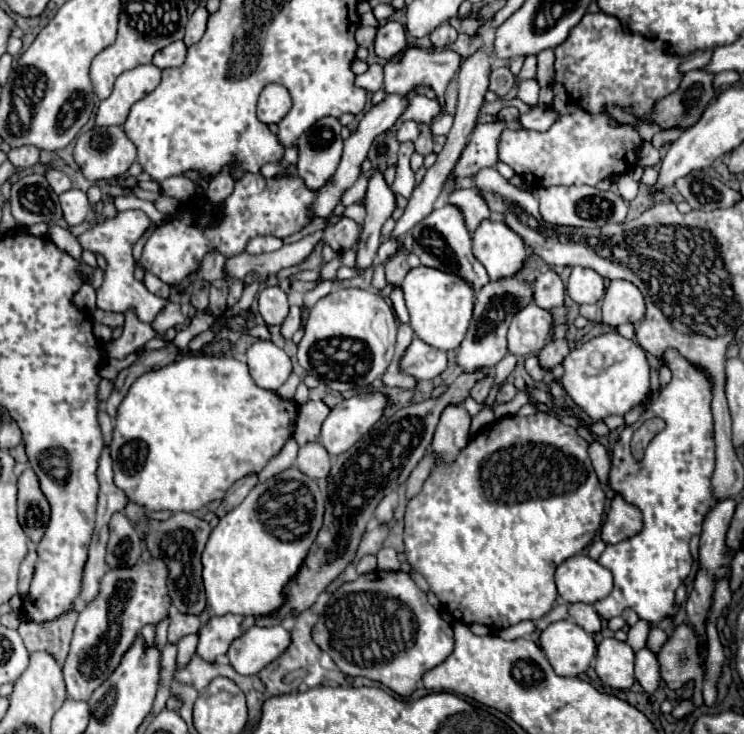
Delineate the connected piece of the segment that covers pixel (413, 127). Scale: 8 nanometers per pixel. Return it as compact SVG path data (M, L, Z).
M405 121L401 123L399 131L397 131L397 139L399 143L405 143L405 141L415 141L419 137L419 125L413 123L413 121Z

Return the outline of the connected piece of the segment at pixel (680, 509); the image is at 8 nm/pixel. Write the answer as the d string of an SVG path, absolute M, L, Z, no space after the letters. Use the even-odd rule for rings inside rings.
M665 351L661 365L671 369L673 373L671 383L659 391L659 395L651 401L647 411L639 417L639 421L633 427L625 427L621 431L611 457L609 485L617 495L623 495L627 503L635 503L635 507L639 507L639 511L643 513L643 529L639 535L627 541L621 541L617 545L607 545L607 549L599 557L599 563L607 567L615 579L613 591L605 599L595 603L595 609L601 619L611 619L621 615L625 607L635 609L637 615L641 619L647 619L649 623L659 623L663 617L677 613L677 607L673 607L675 591L687 579L693 565L689 541L693 535L701 533L703 515L707 515L713 503L711 475L715 471L715 441L713 441L713 419L711 419L711 383L707 383L707 375L703 375L703 371L699 371L699 367L695 367L693 363L687 363L687 359L679 355L679 351ZM651 417L663 417L667 427L651 439L651 443L645 449L643 461L635 463L629 451L631 435L643 421Z

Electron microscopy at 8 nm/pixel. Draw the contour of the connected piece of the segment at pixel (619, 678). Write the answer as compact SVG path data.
M609 637L599 643L595 671L603 683L623 691L629 689L635 683L633 667L635 653L627 641L617 641L615 637Z

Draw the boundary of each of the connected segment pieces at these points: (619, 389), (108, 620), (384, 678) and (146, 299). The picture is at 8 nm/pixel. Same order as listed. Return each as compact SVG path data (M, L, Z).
M617 331L603 333L571 351L563 359L563 369L563 389L593 421L609 415L625 415L649 395L649 363L645 351Z
M151 559L145 565L127 569L109 569L101 579L101 591L95 601L79 611L79 619L73 631L71 651L63 663L63 677L67 695L75 701L89 701L93 691L109 677L119 665L123 653L129 649L137 633L147 623L159 623L169 609L167 597L167 567L159 559Z
M371 571L359 575L357 581L343 583L325 607L325 613L313 627L313 641L321 651L329 653L335 665L347 675L361 675L383 683L401 697L409 697L421 677L443 663L453 651L453 629L439 617L439 611L427 601L427 595L417 587L411 575L403 571Z
M130 209L119 213L115 219L109 219L109 221L95 219L95 227L85 231L77 239L83 249L101 253L107 259L107 271L103 277L103 285L97 291L97 307L103 311L111 311L111 313L125 313L129 307L133 307L141 321L151 323L155 319L155 315L159 315L159 311L163 311L163 307L167 307L167 299L155 297L153 293L149 293L145 289L145 285L141 281L135 281L135 277L133 277L133 269L135 269L133 245L145 233L147 227L149 227L149 217L141 210Z

